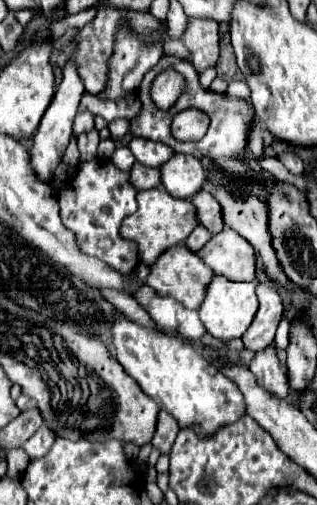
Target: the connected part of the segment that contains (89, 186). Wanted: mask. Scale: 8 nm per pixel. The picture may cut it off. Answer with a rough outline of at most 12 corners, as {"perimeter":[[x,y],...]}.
{"perimeter":[[79,162],[57,192],[83,254],[123,276],[137,244],[121,238],[137,210],[129,172]]}

